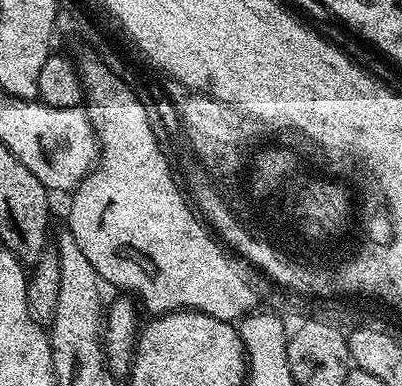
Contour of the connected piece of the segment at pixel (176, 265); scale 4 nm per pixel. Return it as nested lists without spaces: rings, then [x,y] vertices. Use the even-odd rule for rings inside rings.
[[[91,56],[83,62],[79,61],[77,68],[78,76],[82,79],[84,109],[90,116],[100,147],[98,165],[73,191],[71,198],[74,199],[70,202],[68,229],[72,236],[76,236],[80,252],[88,256],[88,264],[96,268],[103,283],[111,282],[122,289],[119,291],[137,299],[141,309],[145,313],[147,310],[147,315],[170,314],[174,310],[199,310],[225,322],[237,323],[245,318],[257,307],[254,305],[258,298],[253,288],[242,279],[241,272],[226,259],[227,251],[192,209],[188,198],[186,203],[182,195],[183,187],[180,182],[178,187],[177,180],[170,175],[170,162],[154,135],[154,126],[150,123],[145,104],[99,57]]]

